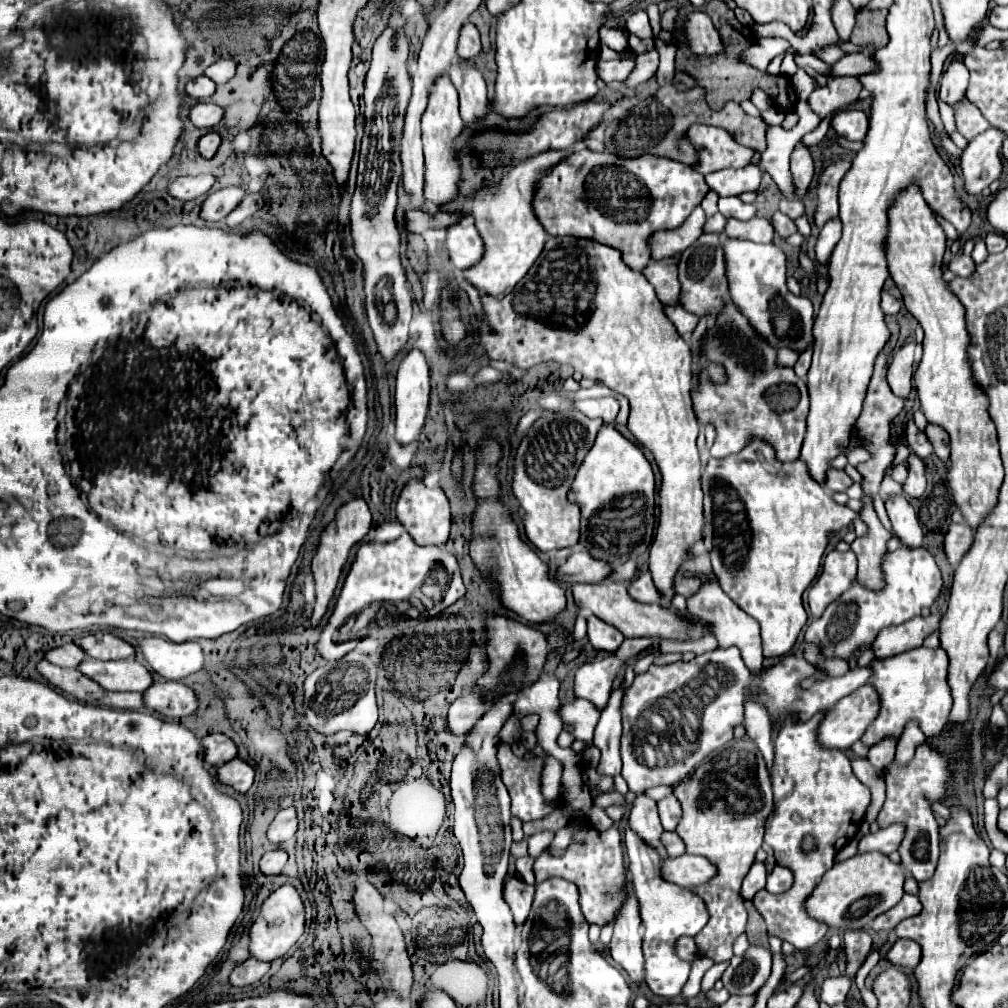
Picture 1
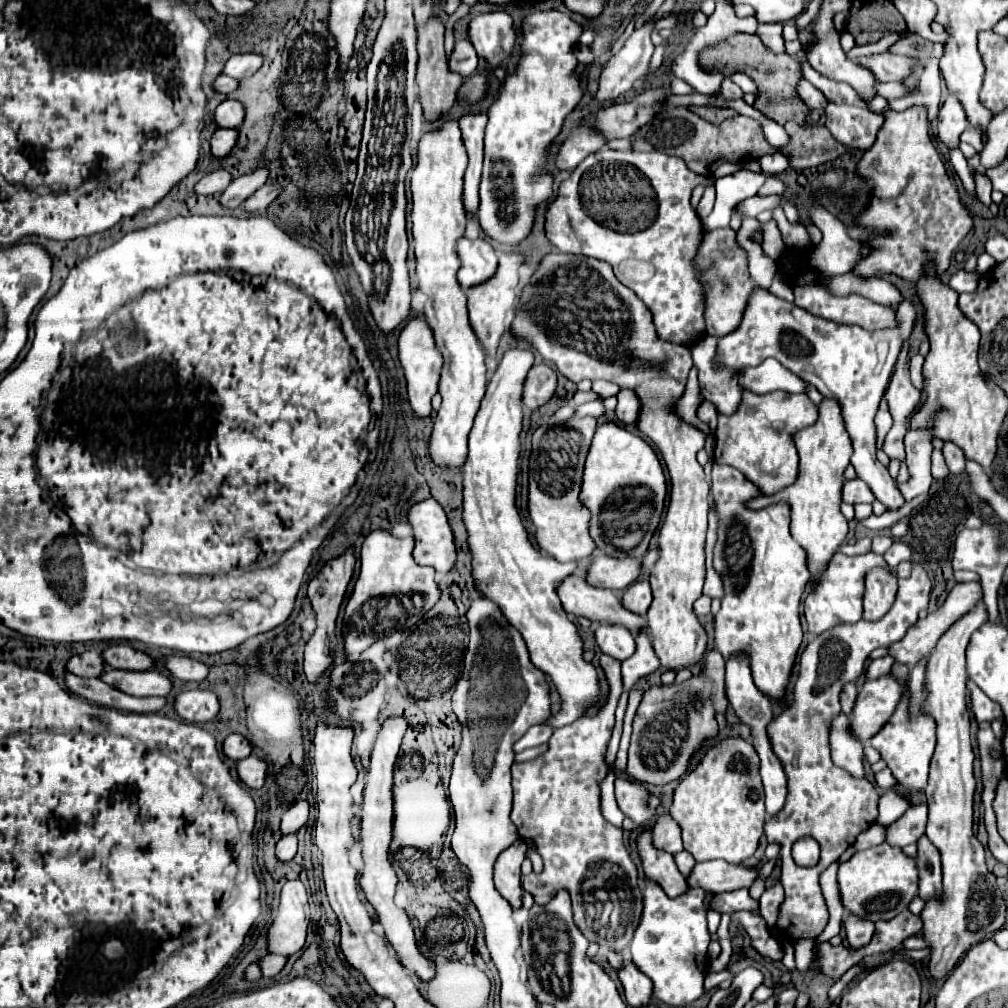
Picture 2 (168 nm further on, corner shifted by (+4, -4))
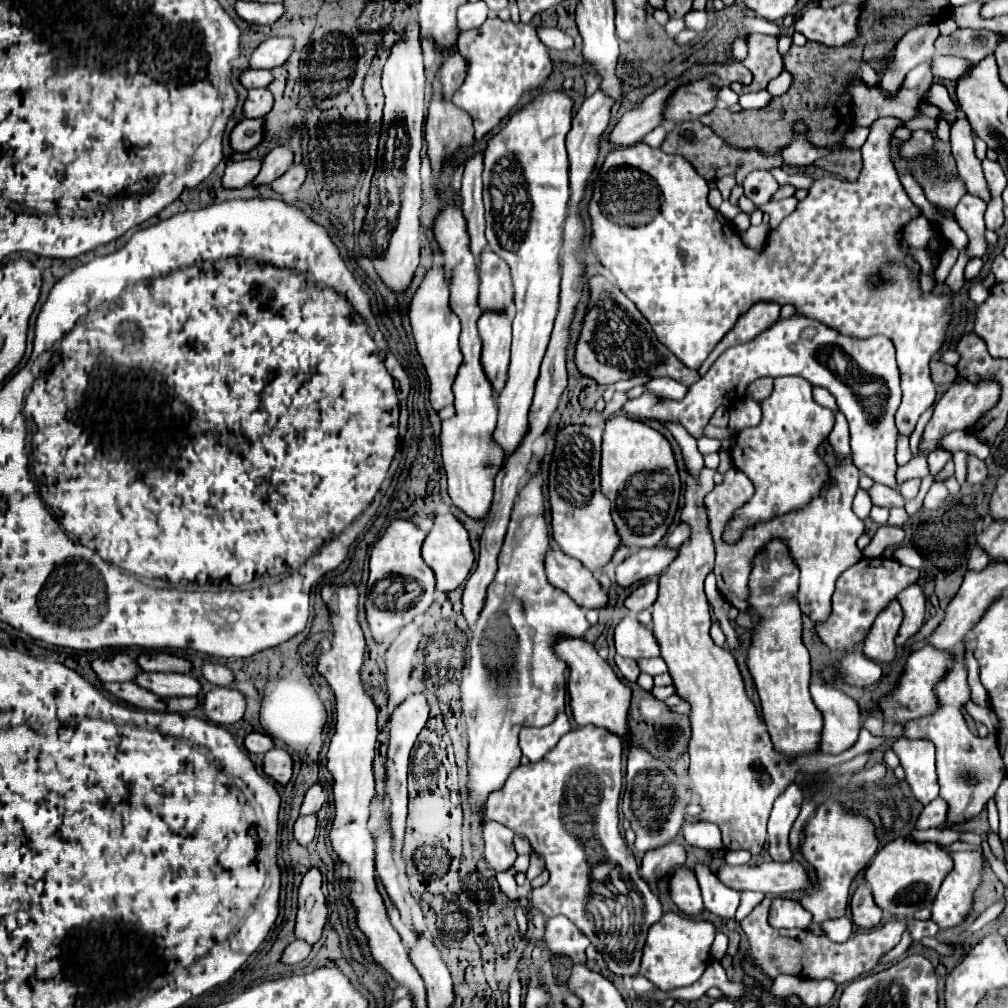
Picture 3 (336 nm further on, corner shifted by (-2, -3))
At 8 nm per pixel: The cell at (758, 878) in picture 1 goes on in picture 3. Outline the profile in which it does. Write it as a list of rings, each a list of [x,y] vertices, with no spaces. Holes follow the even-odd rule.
[[[696,865],[696,877],[702,889],[704,907],[722,919],[732,919],[740,903],[740,893],[726,887],[706,865]]]

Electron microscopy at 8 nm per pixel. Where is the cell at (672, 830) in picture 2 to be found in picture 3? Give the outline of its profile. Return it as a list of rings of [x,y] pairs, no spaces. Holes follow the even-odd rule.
[[[670,843],[670,845],[664,845],[660,849],[648,851],[644,855],[640,875],[644,877],[644,881],[648,885],[654,885],[656,881],[664,879],[670,871],[674,871],[676,867],[682,867],[684,863],[686,863],[684,847],[678,843]]]

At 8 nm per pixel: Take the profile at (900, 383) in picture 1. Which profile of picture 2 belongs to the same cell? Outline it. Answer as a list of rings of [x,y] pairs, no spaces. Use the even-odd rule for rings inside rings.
[[[886,398],[882,400],[882,406],[878,408],[878,414],[876,414],[876,428],[878,428],[878,446],[882,446],[882,440],[886,436],[886,432],[890,430],[892,426],[892,418],[890,418],[890,410],[886,406]]]

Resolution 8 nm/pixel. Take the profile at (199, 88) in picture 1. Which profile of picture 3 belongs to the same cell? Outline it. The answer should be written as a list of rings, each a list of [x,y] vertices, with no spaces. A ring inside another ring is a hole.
[[[248,69],[240,75],[240,83],[246,89],[254,89],[254,87],[268,87],[272,83],[272,73],[266,69]]]

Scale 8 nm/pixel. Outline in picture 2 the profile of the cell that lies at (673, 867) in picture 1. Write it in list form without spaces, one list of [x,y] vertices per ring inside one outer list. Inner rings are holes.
[[[710,860],[696,864],[692,872],[686,876],[686,882],[690,888],[702,888],[706,892],[718,894],[744,886],[750,888],[756,876],[758,872],[752,868],[728,864],[724,860]]]

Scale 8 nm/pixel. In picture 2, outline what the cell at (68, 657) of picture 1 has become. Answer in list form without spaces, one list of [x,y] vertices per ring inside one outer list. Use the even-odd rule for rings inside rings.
[[[88,648],[86,652],[76,654],[66,662],[66,670],[82,678],[98,678],[102,674],[102,668],[104,662],[102,662],[100,648]]]

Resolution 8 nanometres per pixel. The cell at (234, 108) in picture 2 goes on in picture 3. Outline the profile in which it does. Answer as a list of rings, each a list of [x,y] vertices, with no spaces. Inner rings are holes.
[[[250,89],[248,99],[244,103],[246,117],[264,117],[268,111],[272,111],[274,95],[268,89]]]

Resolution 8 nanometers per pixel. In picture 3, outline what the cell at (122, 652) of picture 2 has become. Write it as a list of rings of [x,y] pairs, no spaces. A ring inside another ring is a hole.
[[[146,651],[138,657],[138,665],[144,671],[174,671],[174,673],[188,673],[192,671],[192,663],[184,657],[160,653],[160,651]]]

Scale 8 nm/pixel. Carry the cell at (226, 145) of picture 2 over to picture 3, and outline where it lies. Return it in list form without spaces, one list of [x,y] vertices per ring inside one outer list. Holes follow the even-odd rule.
[[[244,119],[234,127],[230,135],[230,145],[234,151],[246,153],[254,149],[262,139],[264,139],[264,119]]]

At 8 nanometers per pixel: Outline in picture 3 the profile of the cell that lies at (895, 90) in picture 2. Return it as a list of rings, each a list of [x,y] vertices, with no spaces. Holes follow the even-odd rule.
[[[932,83],[932,87],[930,87],[928,95],[930,95],[932,105],[940,107],[940,109],[942,109],[942,111],[946,111],[946,113],[956,113],[956,111],[960,109],[960,107],[950,99],[950,95],[948,95],[946,87],[944,87],[944,85],[940,85],[940,83]]]

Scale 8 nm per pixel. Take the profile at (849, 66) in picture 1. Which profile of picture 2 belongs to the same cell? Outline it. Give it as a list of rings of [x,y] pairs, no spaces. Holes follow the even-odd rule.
[[[890,52],[878,54],[878,56],[864,56],[858,58],[860,66],[866,66],[878,78],[878,82],[892,82],[892,80],[902,80],[910,74],[914,66],[914,58],[910,56],[894,56]]]

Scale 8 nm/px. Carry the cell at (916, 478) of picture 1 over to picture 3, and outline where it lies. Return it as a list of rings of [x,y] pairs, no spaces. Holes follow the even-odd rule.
[[[984,379],[984,381],[978,381],[978,383],[970,383],[970,381],[954,383],[942,395],[942,399],[936,403],[934,415],[932,415],[930,423],[926,425],[926,429],[924,429],[920,449],[934,451],[936,449],[936,441],[940,437],[944,437],[946,433],[956,431],[956,429],[968,429],[968,427],[972,427],[978,419],[984,417],[986,411],[994,409],[998,405],[998,401],[1000,401],[1000,381],[996,381],[996,379]]]

